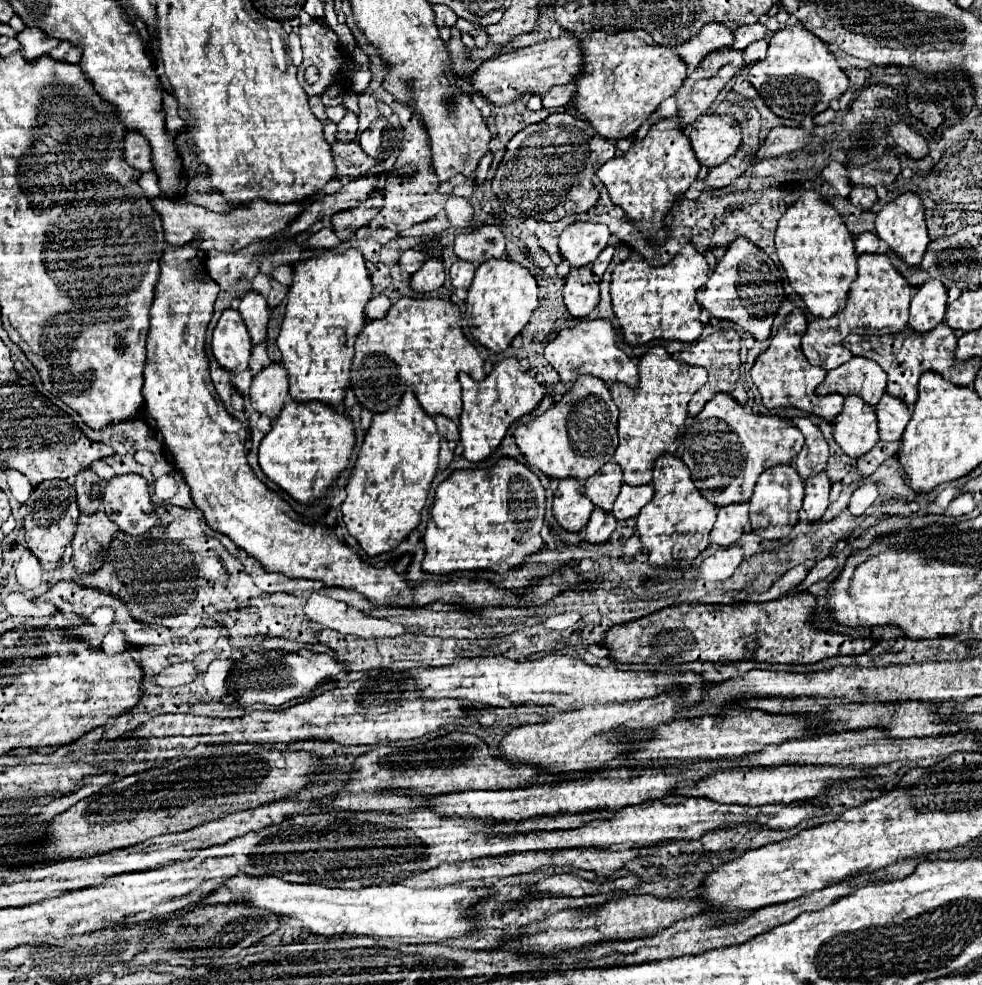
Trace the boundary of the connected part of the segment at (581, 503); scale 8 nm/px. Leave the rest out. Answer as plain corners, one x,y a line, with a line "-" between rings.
577,478
559,480
553,498
553,514
565,530
579,532
587,524
593,508
595,508
593,502
589,502
589,498
585,496
583,480

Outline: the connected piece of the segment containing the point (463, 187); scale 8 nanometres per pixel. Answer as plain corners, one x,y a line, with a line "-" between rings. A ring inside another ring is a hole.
459,174
459,176
453,176
449,182
443,182
441,186
439,186
439,190
443,192
443,194
457,194
457,196
471,196
473,192
475,192
475,180
471,178
471,176
463,176
463,174

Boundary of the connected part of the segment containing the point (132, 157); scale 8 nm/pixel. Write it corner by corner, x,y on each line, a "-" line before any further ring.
127,132
123,138
123,158
129,166
141,170
141,172
149,172
153,170
151,164
151,148
149,142
139,134
139,132

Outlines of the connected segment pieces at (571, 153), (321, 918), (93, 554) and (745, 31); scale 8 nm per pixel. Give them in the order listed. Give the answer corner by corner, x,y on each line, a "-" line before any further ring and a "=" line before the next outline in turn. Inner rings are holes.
551,114
511,138
493,178
493,192
511,216
555,222
597,204
599,190
593,186
593,176
601,164
617,156
621,156
621,150
599,136
587,122
565,122
559,126
557,114
=
237,874
225,882
233,900
241,900
249,908
269,910
285,920
299,920
303,928
317,936
343,936
343,934
367,934
367,936
431,936
437,940
459,938
469,934
475,926
465,922
463,914
467,906
485,898
489,888
471,886
445,886
415,890
403,884
365,886
359,890
327,888
315,884
291,884
277,876
249,876
=
103,512
81,514
73,536
73,560
79,572
93,572
101,566
103,552
113,540
117,524
113,524
=
759,22
739,26
739,28
735,30
735,42
733,42
731,48
741,48
741,50
743,50
743,48
747,48
751,42
765,38
765,34
767,34
767,26
765,26
765,24
759,24

